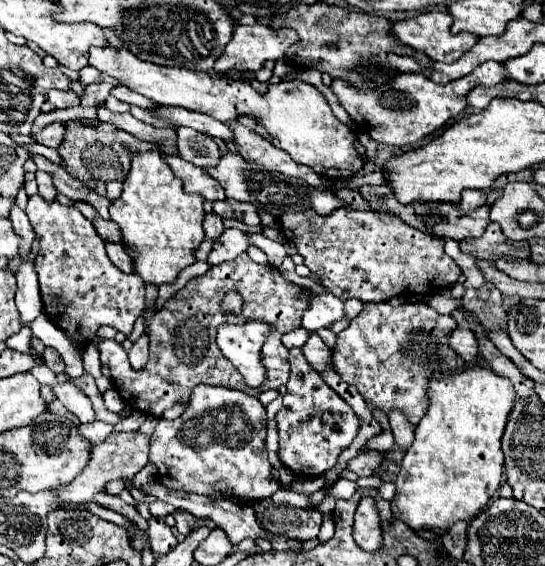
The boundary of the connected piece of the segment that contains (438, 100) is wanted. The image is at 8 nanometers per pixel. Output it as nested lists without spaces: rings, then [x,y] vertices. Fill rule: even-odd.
[[[490,60],[480,64],[474,72],[464,78],[458,78],[450,84],[434,84],[422,74],[402,74],[394,82],[396,86],[390,90],[368,90],[358,92],[350,88],[344,80],[332,82],[332,92],[338,96],[340,104],[346,108],[350,118],[364,128],[376,142],[392,144],[392,146],[406,146],[414,144],[420,138],[432,134],[440,126],[444,126],[450,118],[456,118],[468,106],[468,92],[476,86],[496,86],[498,82],[506,80],[506,72],[502,72],[502,64]]]

